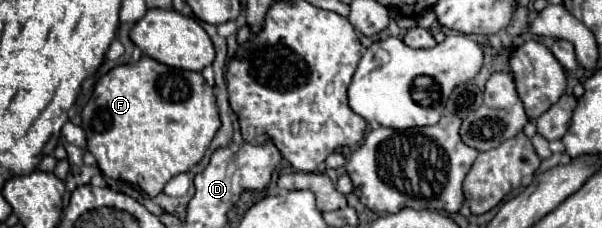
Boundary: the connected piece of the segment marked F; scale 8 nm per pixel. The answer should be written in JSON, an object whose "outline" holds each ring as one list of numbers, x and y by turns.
{"outline":[[144,55,138,63,118,65,100,77,90,101,82,109,82,129,88,137,86,149,96,157,102,175,138,185,150,197,156,197,174,175,186,173,204,157,220,129,220,117,212,87,200,73,174,69]]}

